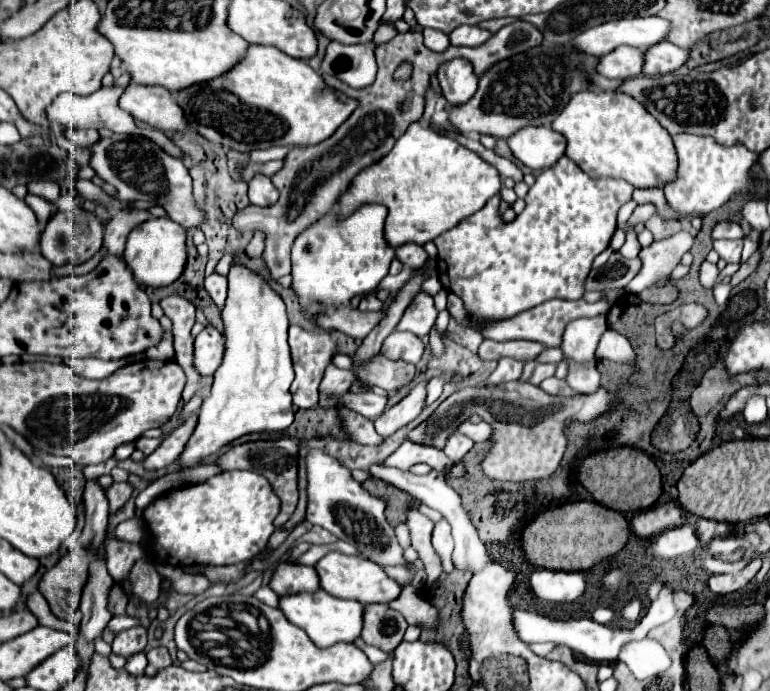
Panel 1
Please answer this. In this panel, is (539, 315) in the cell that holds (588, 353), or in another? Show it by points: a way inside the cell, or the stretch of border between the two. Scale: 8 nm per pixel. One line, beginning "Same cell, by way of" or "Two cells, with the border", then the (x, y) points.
Two cells, with the border (561, 348), (561, 341), (563, 339), (565, 327), (568, 326), (570, 322), (573, 322), (574, 320), (580, 318), (594, 318), (602, 314), (607, 314)

